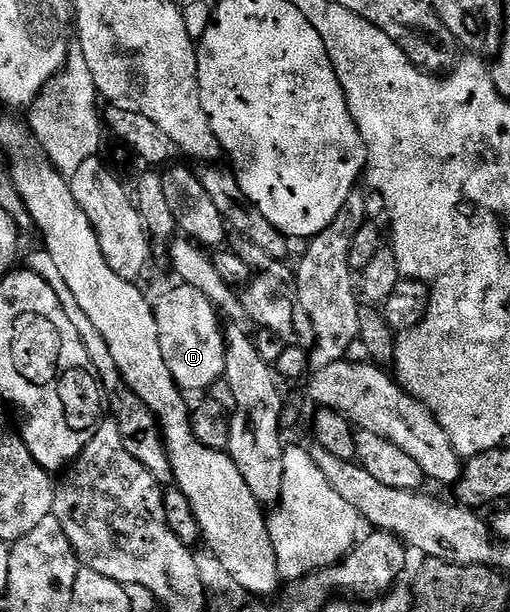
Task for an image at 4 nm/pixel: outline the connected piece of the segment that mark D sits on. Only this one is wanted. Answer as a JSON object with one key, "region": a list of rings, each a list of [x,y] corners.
{"region":[[[176,284],[160,299],[155,299],[154,309],[158,336],[162,344],[162,357],[166,360],[166,368],[170,368],[170,376],[185,392],[191,390],[211,391],[215,382],[224,376],[224,331],[221,315],[212,301],[198,288],[190,288]]]}

